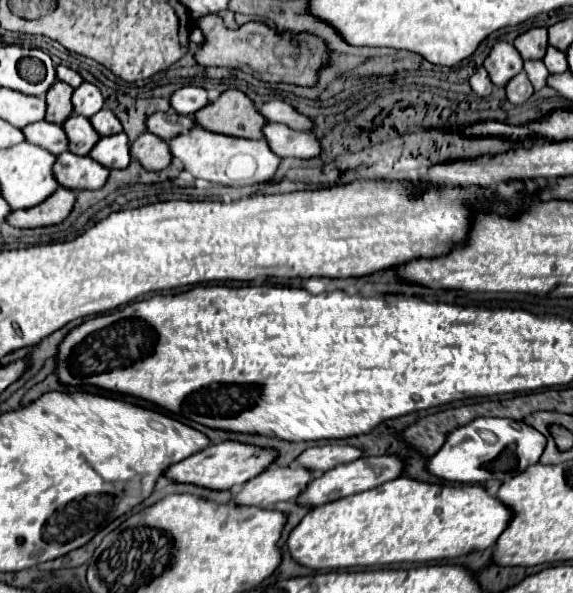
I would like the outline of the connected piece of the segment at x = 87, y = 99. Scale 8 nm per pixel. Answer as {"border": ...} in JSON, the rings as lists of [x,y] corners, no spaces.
{"border":[[[81,83],[81,87],[75,89],[73,93],[73,107],[77,115],[93,117],[97,111],[103,109],[103,105],[105,105],[105,99],[99,87],[95,87],[93,83]]]}

